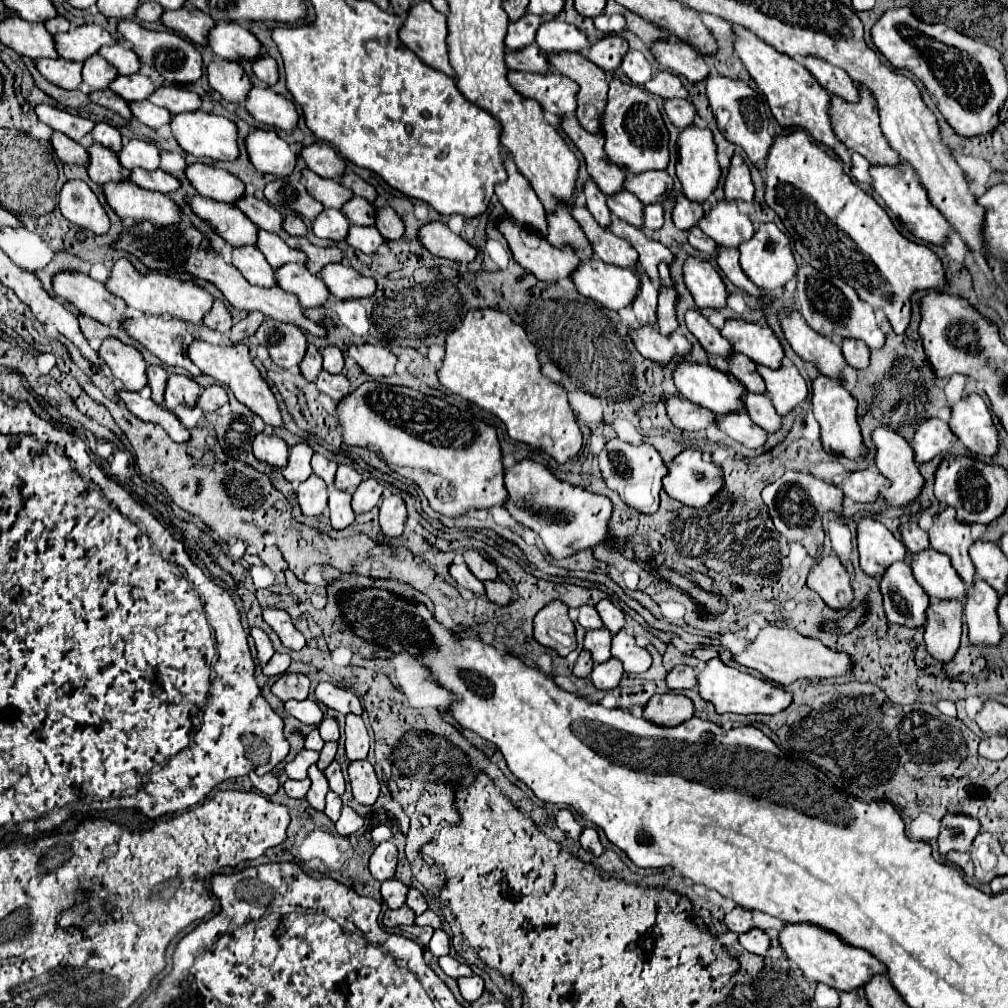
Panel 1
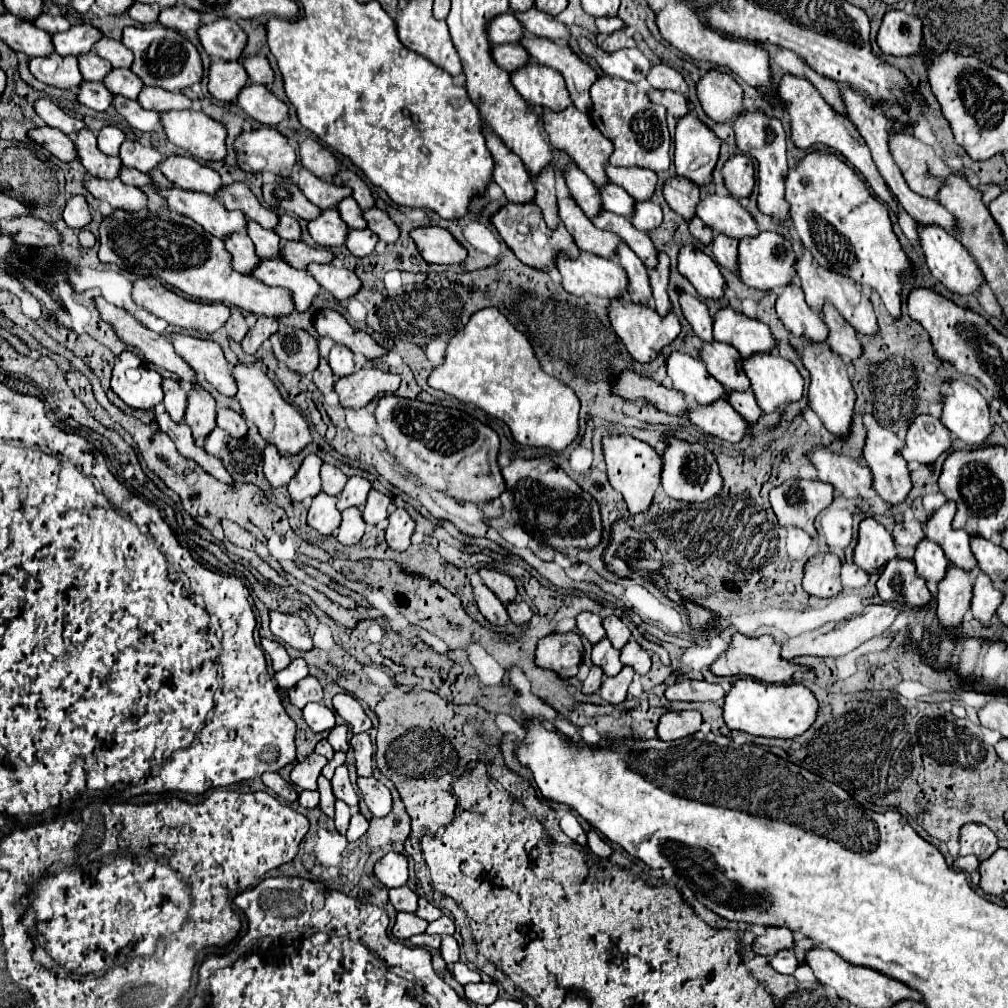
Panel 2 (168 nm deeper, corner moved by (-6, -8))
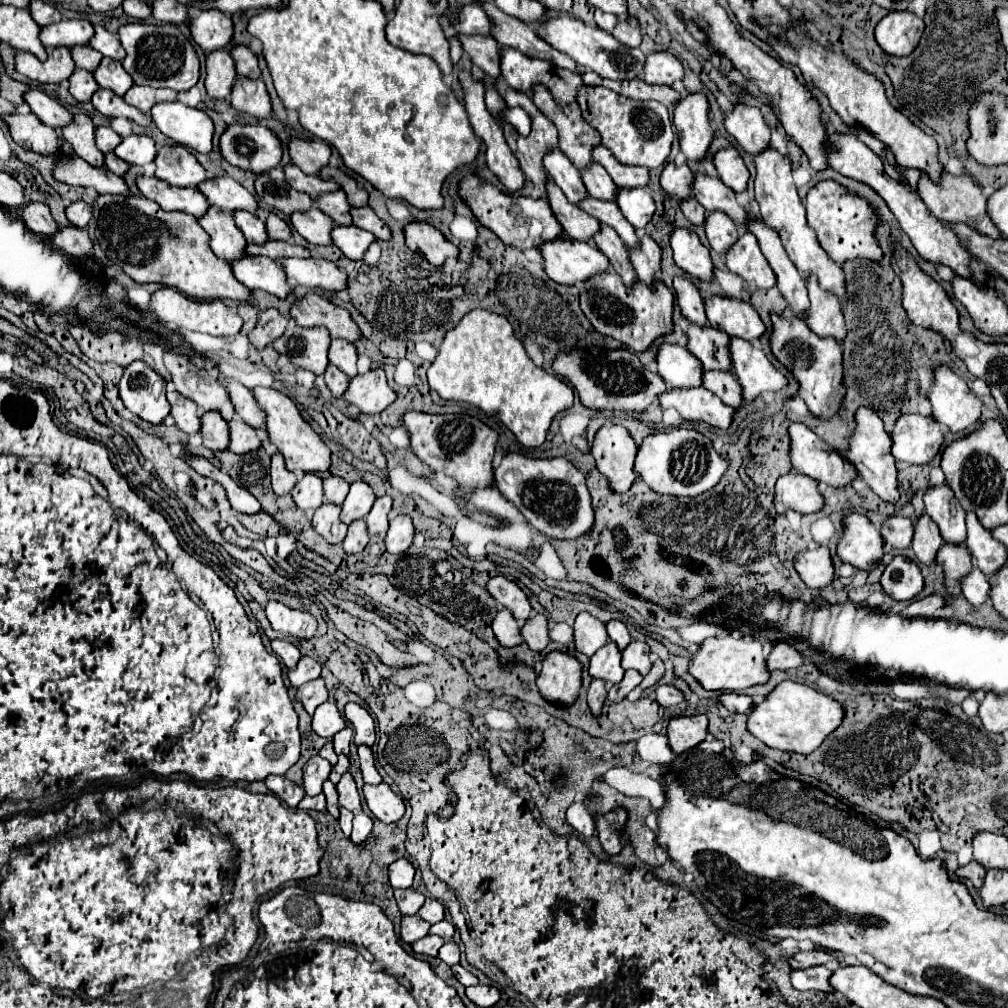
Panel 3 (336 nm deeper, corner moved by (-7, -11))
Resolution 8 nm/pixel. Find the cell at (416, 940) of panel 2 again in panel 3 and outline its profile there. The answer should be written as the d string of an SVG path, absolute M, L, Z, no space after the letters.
M426 935L422 937L420 941L414 941L412 943L412 949L414 953L422 953L422 955L438 955L438 949L444 945L444 939L442 937L432 937L432 935Z

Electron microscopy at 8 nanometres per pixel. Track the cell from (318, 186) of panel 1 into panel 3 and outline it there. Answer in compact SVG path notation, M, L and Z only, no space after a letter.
M286 165L284 167L284 173L286 173L286 181L290 183L290 187L294 187L300 193L308 193L312 199L318 197L318 195L322 195L322 193L340 191L342 189L334 181L324 181L324 179L320 179L316 175L302 173L296 165Z

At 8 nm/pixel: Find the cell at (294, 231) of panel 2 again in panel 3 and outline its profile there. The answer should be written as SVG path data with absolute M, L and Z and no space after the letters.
M276 213L268 215L266 231L268 231L270 239L278 239L278 241L290 241L292 239L292 231L290 231L288 223L284 219L280 219Z

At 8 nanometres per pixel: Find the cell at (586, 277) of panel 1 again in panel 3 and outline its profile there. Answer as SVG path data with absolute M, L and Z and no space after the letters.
M556 239L540 245L544 257L546 275L560 285L576 285L610 271L608 259L592 243L580 243L570 239Z

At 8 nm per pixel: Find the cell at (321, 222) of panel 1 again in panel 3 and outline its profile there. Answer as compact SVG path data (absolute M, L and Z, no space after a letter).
M312 207L306 213L294 213L292 217L292 225L296 227L296 231L310 243L314 245L332 245L332 219L328 219L328 215L324 215L320 209Z

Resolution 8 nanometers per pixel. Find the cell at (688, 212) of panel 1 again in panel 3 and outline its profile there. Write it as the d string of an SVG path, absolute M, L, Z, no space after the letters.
M668 163L660 175L662 189L676 201L684 201L692 197L692 183L694 183L694 173L690 171L688 165L676 167Z

